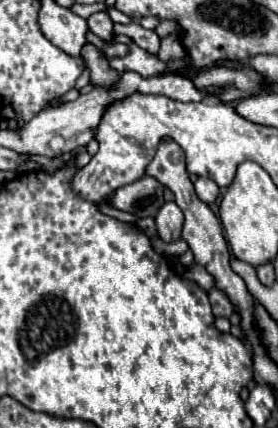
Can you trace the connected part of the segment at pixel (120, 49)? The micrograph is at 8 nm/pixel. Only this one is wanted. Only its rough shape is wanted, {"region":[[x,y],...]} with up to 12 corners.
{"region":[[91,31],[87,40],[102,49],[108,58],[123,57],[128,45],[111,44]]}

